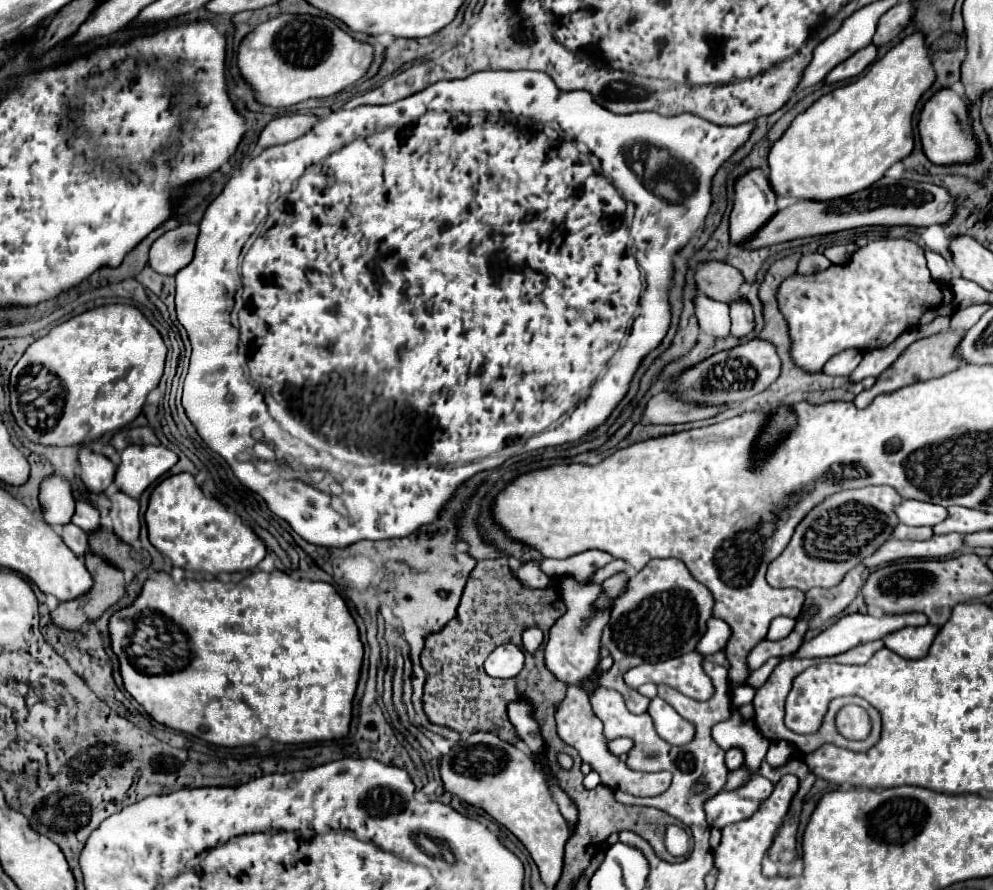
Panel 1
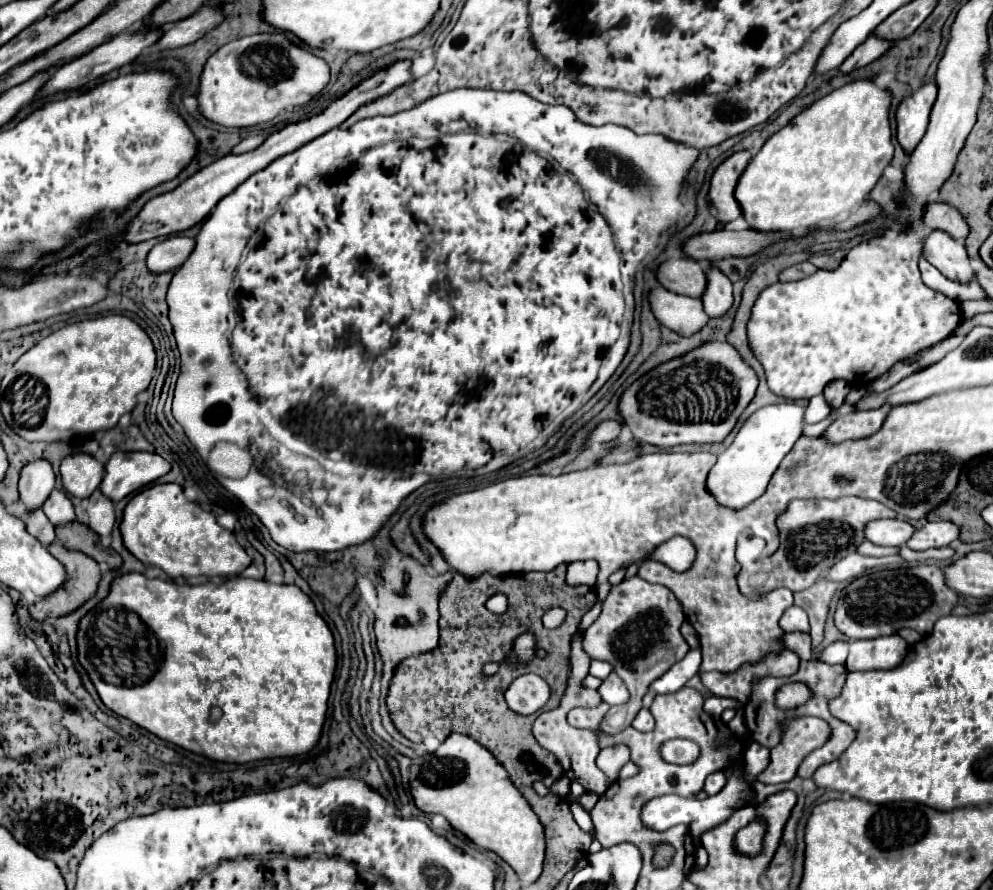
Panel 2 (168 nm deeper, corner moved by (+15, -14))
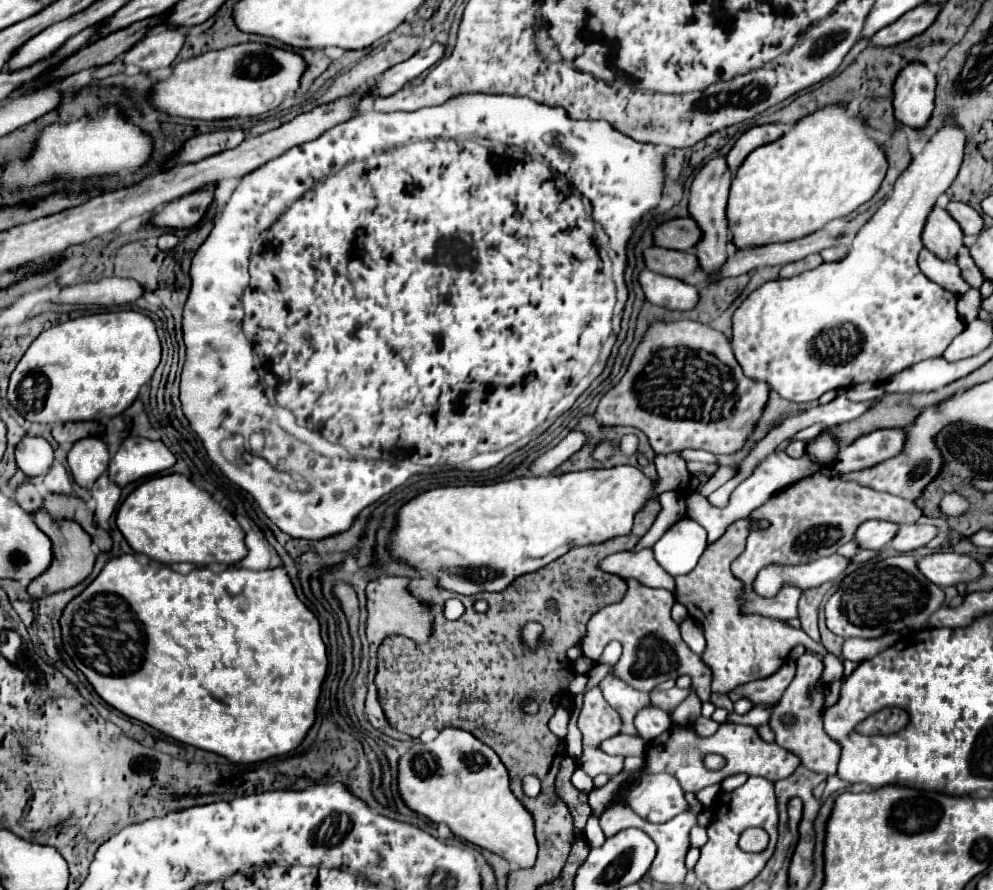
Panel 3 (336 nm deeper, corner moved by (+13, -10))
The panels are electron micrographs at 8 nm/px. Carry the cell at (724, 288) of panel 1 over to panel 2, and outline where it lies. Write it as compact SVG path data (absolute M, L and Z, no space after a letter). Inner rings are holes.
M682 257L670 259L658 265L656 279L662 287L672 293L688 295L688 297L702 297L706 287L706 273L698 261Z

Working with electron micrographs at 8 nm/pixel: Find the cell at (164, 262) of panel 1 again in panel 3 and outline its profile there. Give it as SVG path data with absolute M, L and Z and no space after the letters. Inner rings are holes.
M164 233L164 235L158 239L158 249L160 249L160 251L172 251L178 243L180 243L180 239L178 239L174 233Z

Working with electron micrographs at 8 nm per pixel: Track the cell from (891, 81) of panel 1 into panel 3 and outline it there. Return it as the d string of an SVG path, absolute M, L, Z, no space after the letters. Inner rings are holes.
M846 103L826 105L812 115L802 117L788 133L778 141L766 143L754 149L740 165L732 179L728 199L728 221L732 231L732 243L740 249L750 245L766 245L778 241L798 239L806 233L822 229L828 221L846 217L862 203L870 201L886 175L888 161L878 141L868 133L866 119L850 115Z

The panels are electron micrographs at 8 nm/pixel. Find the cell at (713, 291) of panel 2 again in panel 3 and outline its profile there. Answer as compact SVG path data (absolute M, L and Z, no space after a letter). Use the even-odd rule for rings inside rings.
M716 157L712 161L708 161L702 171L696 175L692 189L690 189L690 203L688 203L688 211L690 217L702 227L702 239L696 247L696 255L700 261L702 271L706 271L706 275L718 275L718 271L722 269L722 263L726 263L728 259L728 219L726 219L726 205L728 205L728 191L730 191L730 181L732 181L732 173L726 167L726 159L724 157Z

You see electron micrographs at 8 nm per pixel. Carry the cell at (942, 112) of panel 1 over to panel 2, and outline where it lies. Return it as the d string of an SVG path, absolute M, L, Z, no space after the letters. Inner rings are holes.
M924 83L920 89L904 97L896 109L898 143L908 155L916 149L928 129L930 109L936 101L936 91L938 89L934 83Z

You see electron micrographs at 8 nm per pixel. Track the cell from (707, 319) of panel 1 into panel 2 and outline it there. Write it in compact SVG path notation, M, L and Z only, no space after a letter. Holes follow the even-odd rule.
M656 285L650 295L650 309L658 323L680 335L692 335L708 323L708 315L702 309L702 301L688 295L674 295Z

